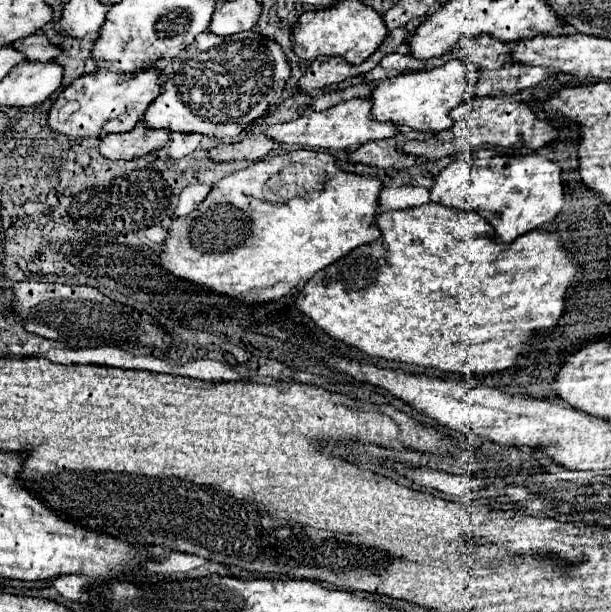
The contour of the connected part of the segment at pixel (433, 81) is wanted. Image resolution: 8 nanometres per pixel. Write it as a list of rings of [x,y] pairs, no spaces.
[[[450,60],[446,66],[422,72],[406,72],[386,80],[376,82],[370,102],[372,102],[372,118],[378,122],[392,122],[396,126],[406,126],[420,132],[442,132],[452,126],[450,110],[462,102],[466,90],[472,88],[478,72],[466,68],[466,64],[458,60]]]

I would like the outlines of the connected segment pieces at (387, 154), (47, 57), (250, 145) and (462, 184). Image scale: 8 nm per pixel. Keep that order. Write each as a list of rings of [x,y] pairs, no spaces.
[[[376,140],[360,146],[358,150],[350,152],[348,162],[362,162],[366,166],[376,166],[380,170],[400,170],[400,168],[410,168],[416,162],[416,156],[400,152],[396,146],[390,146],[386,140]]]
[[[32,34],[28,38],[16,40],[12,46],[22,54],[26,54],[28,60],[38,60],[38,62],[50,62],[60,54],[60,50],[52,46],[46,36],[40,36],[40,34]]]
[[[246,134],[246,138],[242,142],[236,144],[228,144],[228,146],[216,146],[208,152],[208,158],[214,162],[236,162],[236,160],[260,160],[264,158],[268,152],[272,152],[274,148],[278,148],[278,144],[274,140],[270,140],[264,134]]]
[[[476,150],[468,158],[458,158],[450,162],[434,180],[430,188],[430,202],[438,202],[446,208],[456,208],[462,212],[480,214],[494,228],[496,240],[512,242],[518,236],[540,228],[544,222],[552,222],[564,206],[564,186],[560,182],[560,166],[550,162],[540,154],[526,156],[498,156],[494,150]]]

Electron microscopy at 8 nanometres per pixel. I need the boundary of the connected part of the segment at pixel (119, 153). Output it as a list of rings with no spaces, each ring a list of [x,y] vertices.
[[[138,122],[134,130],[126,134],[108,134],[100,140],[100,154],[110,160],[134,160],[162,148],[170,140],[168,130],[148,130],[144,122]]]

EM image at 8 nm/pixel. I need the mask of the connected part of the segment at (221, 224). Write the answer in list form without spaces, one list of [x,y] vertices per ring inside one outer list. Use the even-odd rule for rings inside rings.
[[[336,162],[330,180],[326,180],[326,188],[322,188],[322,192],[314,192],[310,200],[302,200],[302,196],[290,196],[290,200],[274,204],[274,200],[242,196],[242,204],[234,204],[234,200],[222,200],[222,188],[212,188],[196,210],[172,220],[168,226],[168,238],[162,242],[160,264],[180,280],[192,282],[220,296],[236,298],[242,304],[252,306],[278,300],[296,287],[298,282],[310,280],[318,270],[330,266],[350,250],[378,238],[374,218],[378,210],[380,188],[382,184],[376,178],[342,172],[338,170]]]

